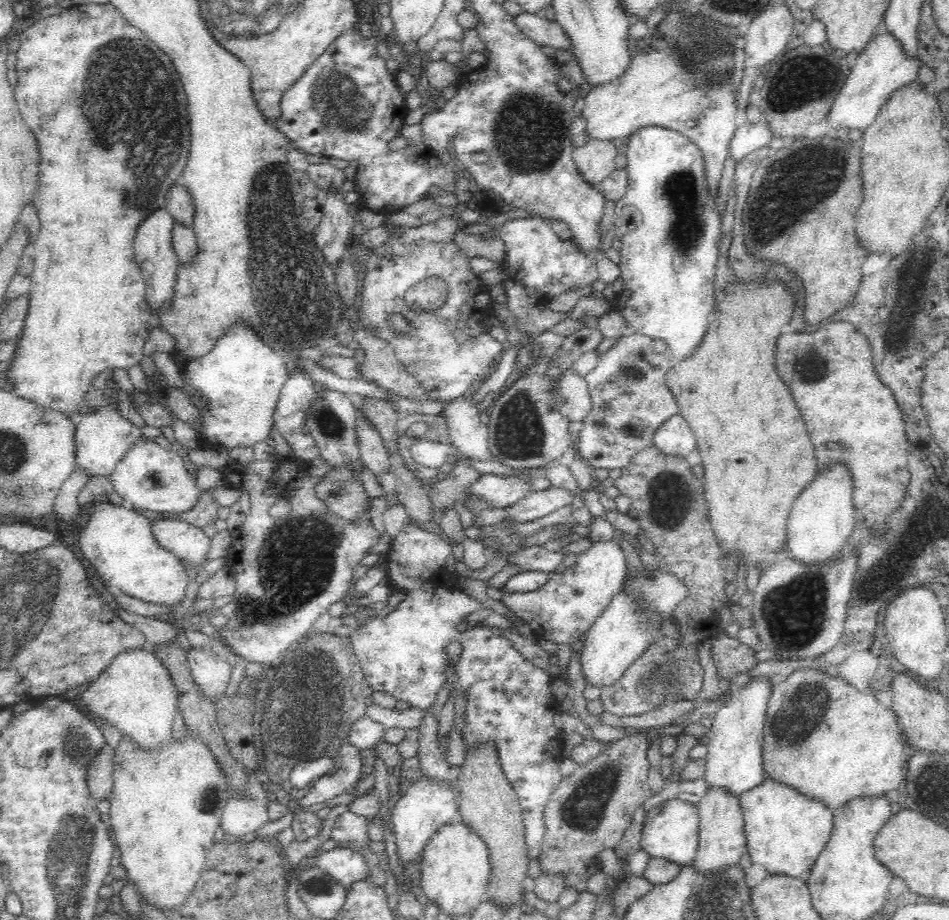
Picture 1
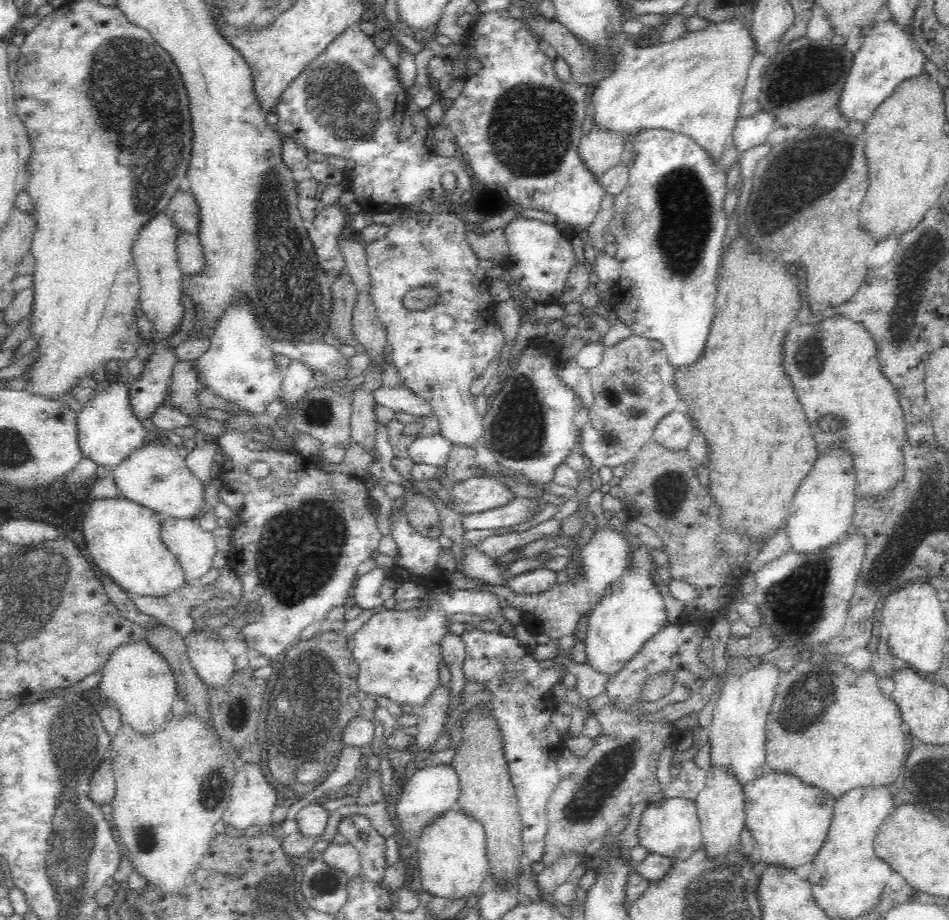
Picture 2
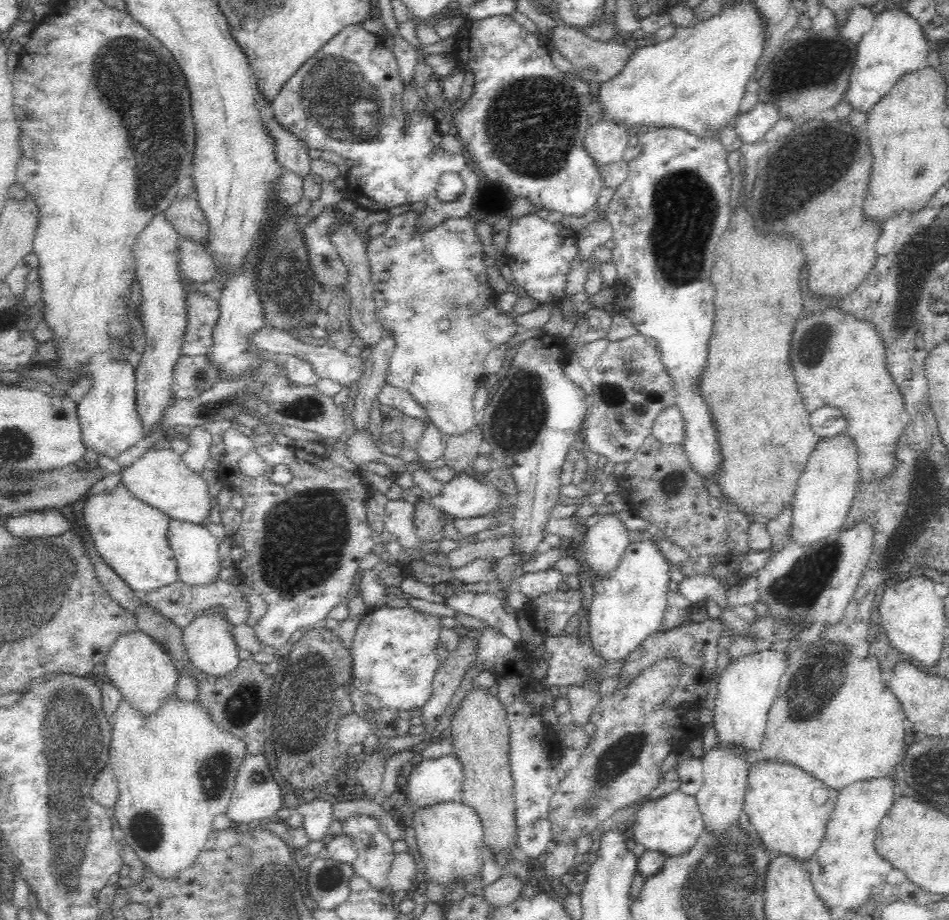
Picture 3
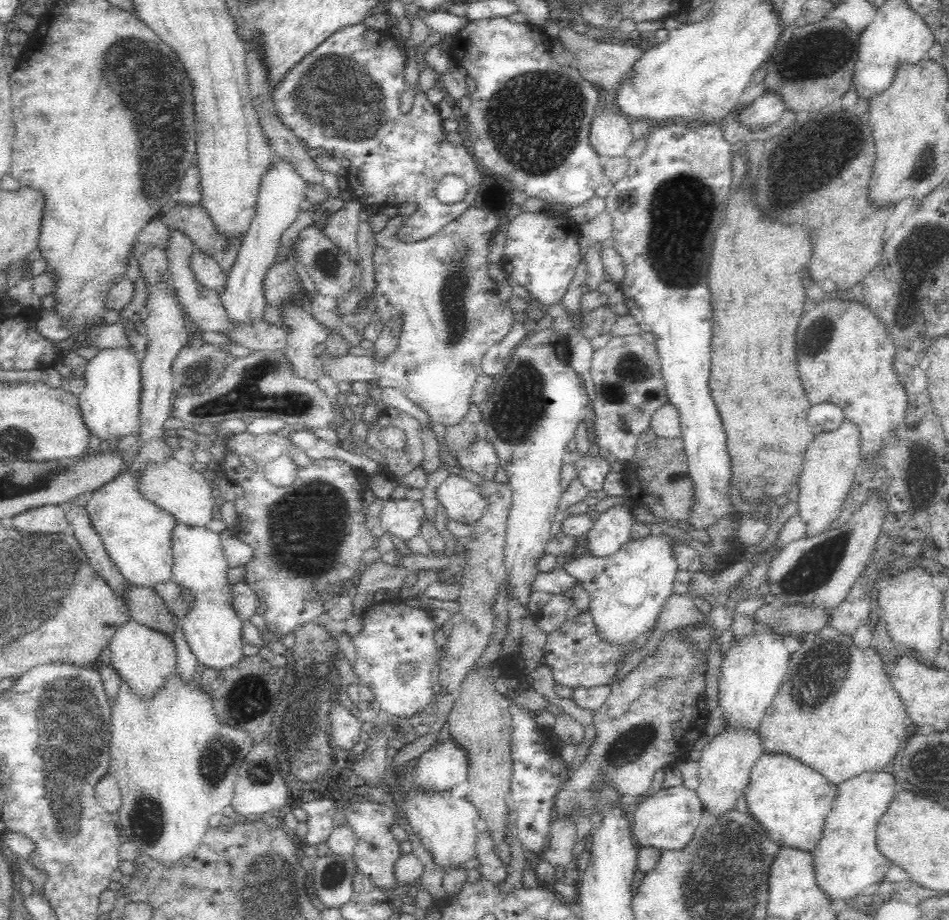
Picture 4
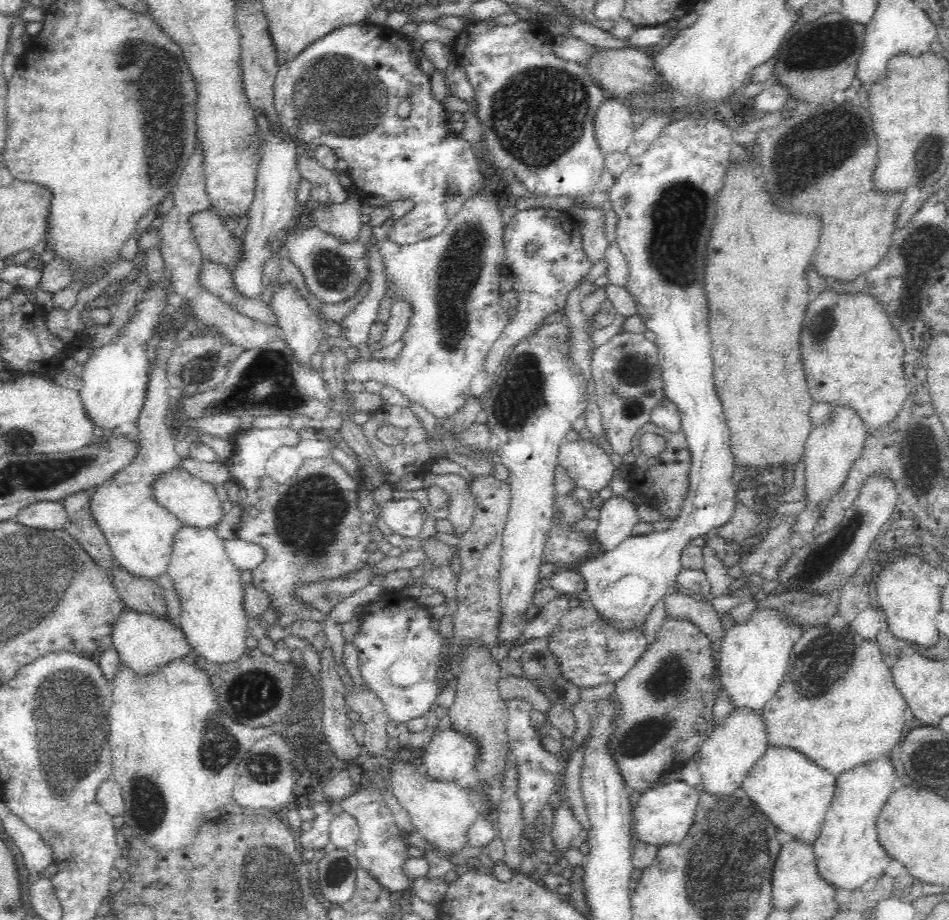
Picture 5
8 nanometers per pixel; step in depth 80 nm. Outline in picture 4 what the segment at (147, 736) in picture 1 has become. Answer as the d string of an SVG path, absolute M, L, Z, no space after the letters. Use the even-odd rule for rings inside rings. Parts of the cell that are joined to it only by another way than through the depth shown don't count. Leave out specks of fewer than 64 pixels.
M131 617L114 632L109 648L110 659L118 669L120 678L126 679L137 693L147 695L154 692L175 670L177 654L173 635L151 628L146 623L138 623Z

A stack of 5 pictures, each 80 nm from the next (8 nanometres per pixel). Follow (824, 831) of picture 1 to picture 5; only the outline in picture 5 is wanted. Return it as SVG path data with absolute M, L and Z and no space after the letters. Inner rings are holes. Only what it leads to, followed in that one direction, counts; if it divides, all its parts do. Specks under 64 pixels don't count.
M771 744L760 760L750 767L741 787L774 824L782 824L784 832L813 844L832 802L836 781L837 776L830 769L820 767L800 749Z

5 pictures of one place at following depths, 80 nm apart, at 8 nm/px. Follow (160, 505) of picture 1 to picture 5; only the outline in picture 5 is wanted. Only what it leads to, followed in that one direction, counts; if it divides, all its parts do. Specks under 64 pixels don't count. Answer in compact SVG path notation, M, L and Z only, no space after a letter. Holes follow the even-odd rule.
M183 468L160 476L154 484L154 497L158 503L168 509L172 515L178 517L186 526L194 528L212 529L212 526L217 526L221 522L222 516L227 511L220 488L190 476Z

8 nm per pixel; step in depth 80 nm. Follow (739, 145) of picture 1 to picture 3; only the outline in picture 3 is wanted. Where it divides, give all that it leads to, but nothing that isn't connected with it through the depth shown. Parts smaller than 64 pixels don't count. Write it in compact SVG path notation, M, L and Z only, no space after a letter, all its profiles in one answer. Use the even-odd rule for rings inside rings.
M758 102L752 110L742 112L734 120L735 132L744 143L753 143L781 119L780 107L774 102Z

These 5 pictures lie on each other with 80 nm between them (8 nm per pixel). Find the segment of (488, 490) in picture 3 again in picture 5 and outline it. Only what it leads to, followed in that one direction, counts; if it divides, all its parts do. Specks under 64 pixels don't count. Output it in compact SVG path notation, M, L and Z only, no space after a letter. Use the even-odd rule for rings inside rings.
M428 471L423 474L424 486L437 485L448 494L449 505L447 519L451 522L451 532L462 538L472 526L475 502L469 495L468 483L460 474L433 474Z

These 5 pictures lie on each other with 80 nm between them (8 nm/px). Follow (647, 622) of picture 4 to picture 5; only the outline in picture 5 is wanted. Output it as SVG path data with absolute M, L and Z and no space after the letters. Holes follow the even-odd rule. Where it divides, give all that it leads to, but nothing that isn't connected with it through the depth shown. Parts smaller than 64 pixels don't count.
M682 115L660 132L660 136L647 146L646 152L631 158L627 169L615 179L608 190L612 210L618 218L615 242L628 263L630 278L626 289L638 303L638 316L646 328L656 334L657 357L662 368L665 397L678 407L681 430L688 439L692 451L689 487L679 513L670 520L670 526L662 532L652 531L643 535L632 535L617 544L612 550L586 560L576 570L584 576L588 595L601 616L606 616L623 628L632 628L634 623L644 624L654 605L666 594L675 591L681 566L682 552L694 538L702 538L715 528L726 524L735 511L736 498L734 477L739 474L732 452L730 431L724 416L724 407L714 383L711 338L708 330L706 295L703 294L706 240L714 220L714 193L721 187L723 172L730 162L732 133L718 117L708 120L704 116L688 118Z

